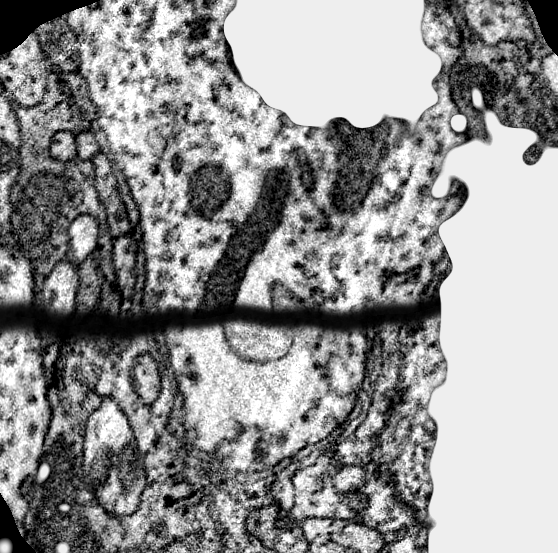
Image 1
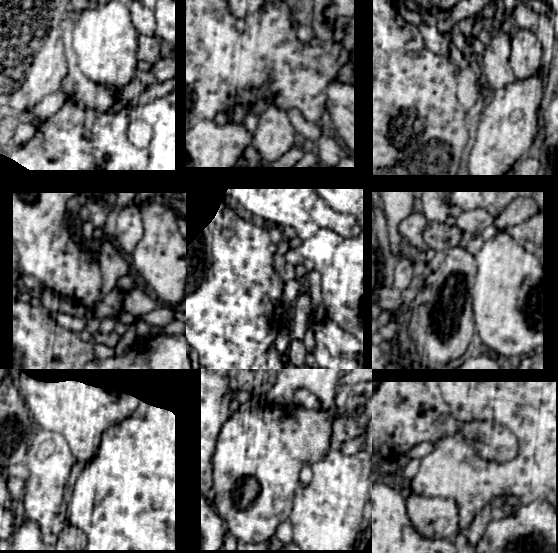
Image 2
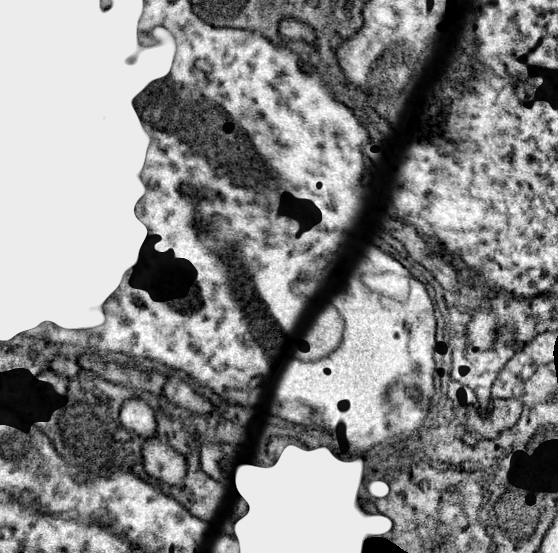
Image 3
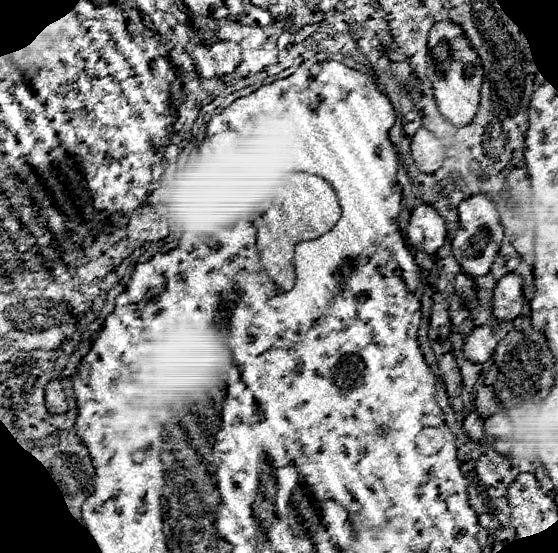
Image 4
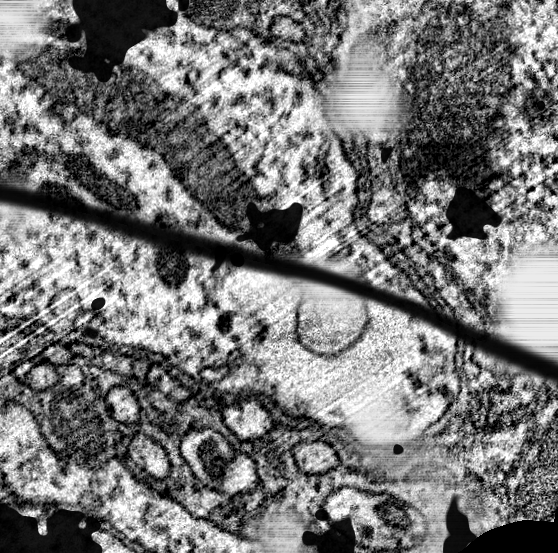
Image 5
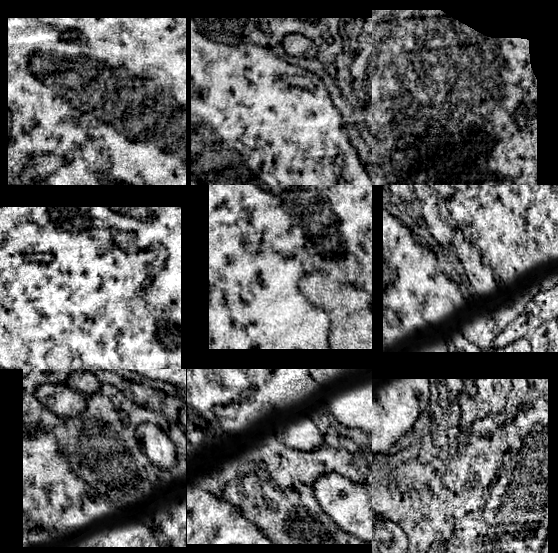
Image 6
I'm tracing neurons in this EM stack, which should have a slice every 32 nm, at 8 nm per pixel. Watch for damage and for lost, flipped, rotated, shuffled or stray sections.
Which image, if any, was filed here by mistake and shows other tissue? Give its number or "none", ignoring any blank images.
2

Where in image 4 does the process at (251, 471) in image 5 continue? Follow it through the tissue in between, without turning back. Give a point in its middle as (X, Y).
(477, 239)

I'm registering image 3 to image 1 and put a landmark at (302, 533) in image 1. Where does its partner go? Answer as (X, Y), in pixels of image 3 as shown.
(502, 399)

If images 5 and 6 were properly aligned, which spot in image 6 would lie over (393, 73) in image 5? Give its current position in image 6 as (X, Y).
(381, 81)

